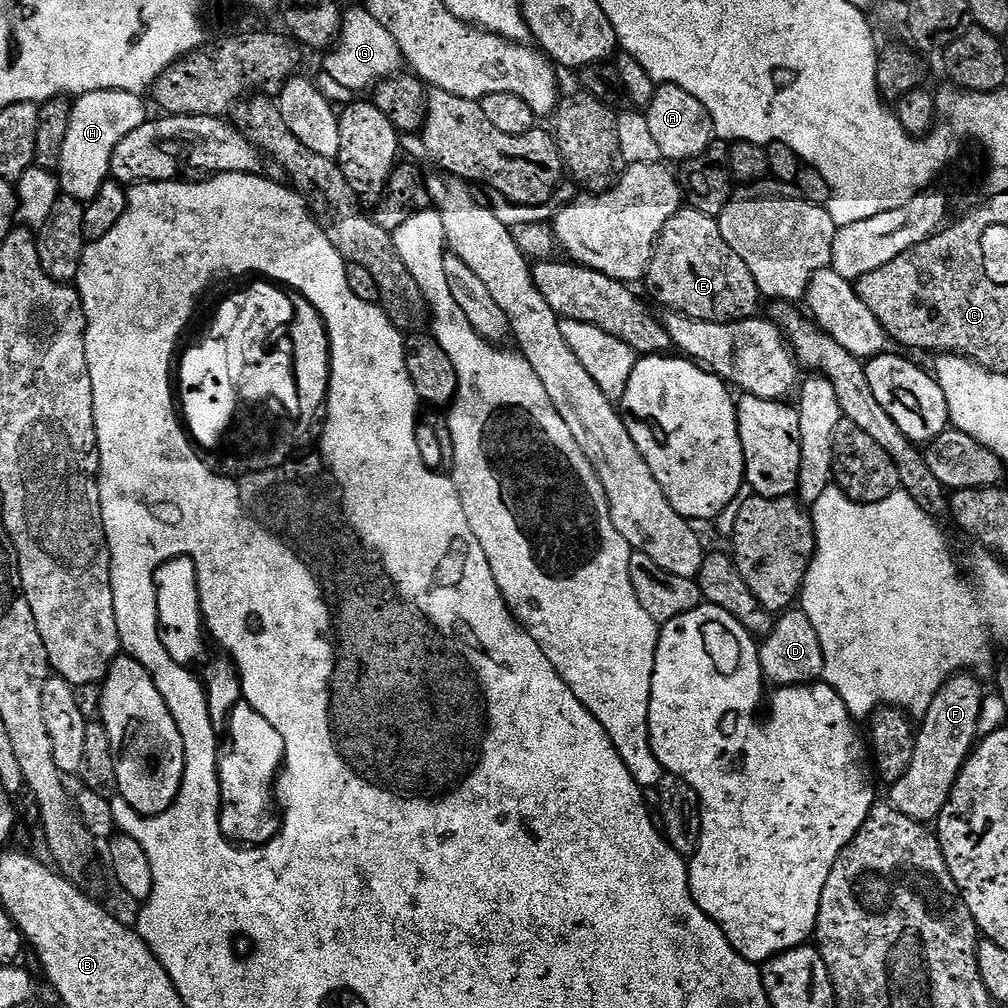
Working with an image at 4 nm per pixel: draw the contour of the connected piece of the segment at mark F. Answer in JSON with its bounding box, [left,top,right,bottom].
[891,675,986,825]

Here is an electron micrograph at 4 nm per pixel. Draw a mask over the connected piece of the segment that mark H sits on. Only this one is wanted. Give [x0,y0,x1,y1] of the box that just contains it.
[58,90,150,202]

